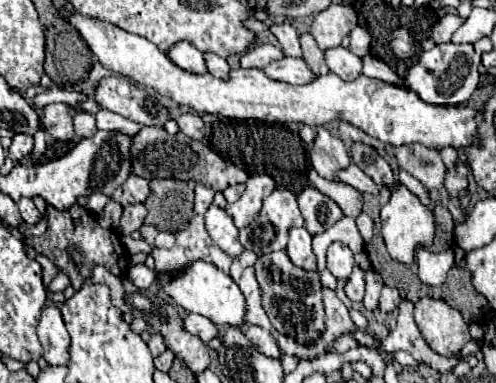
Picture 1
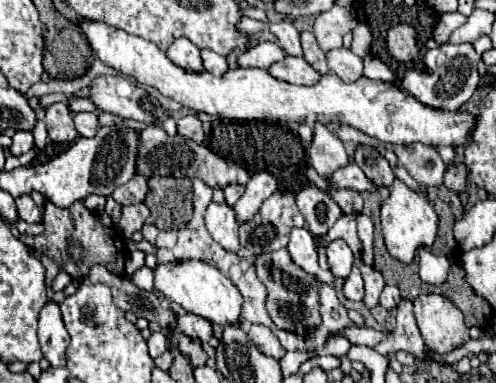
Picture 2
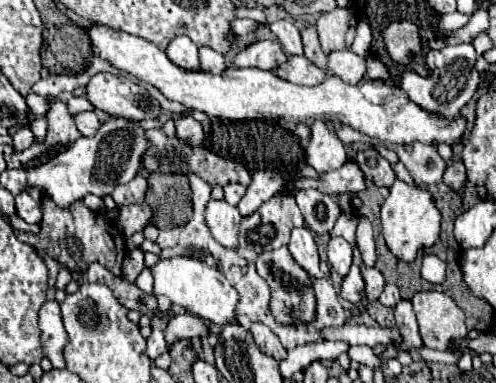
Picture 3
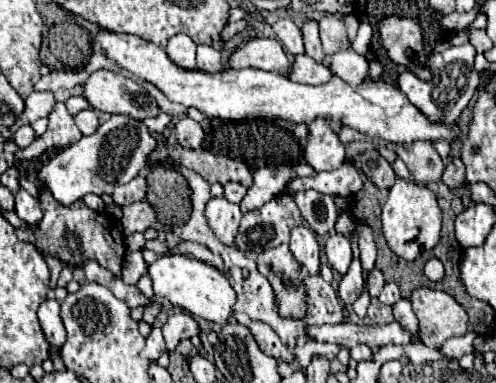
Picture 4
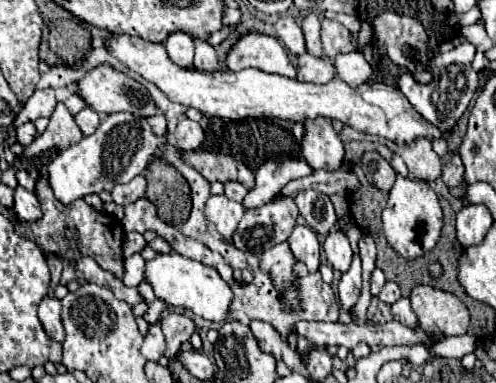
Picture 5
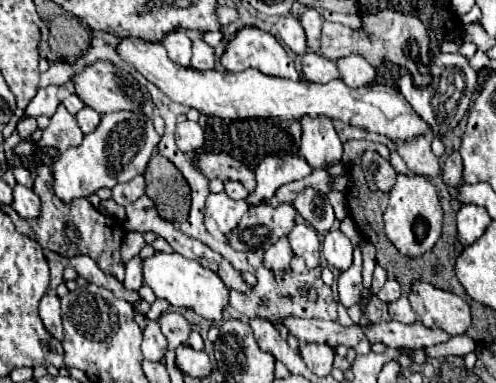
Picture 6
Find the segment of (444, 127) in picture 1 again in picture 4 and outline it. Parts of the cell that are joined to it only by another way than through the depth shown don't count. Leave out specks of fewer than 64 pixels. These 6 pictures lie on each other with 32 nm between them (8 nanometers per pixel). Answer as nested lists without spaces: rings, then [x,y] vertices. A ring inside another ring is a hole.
[[[100,30],[96,34],[100,48],[114,58],[122,68],[138,74],[146,82],[160,88],[170,102],[184,104],[186,108],[198,108],[208,118],[222,120],[244,120],[244,118],[280,118],[290,122],[312,122],[316,118],[340,120],[344,126],[350,126],[362,134],[378,136],[394,144],[406,144],[414,140],[446,140],[450,142],[458,132],[458,124],[452,128],[442,124],[432,124],[422,112],[418,112],[410,100],[400,92],[400,88],[386,84],[382,80],[364,80],[360,86],[352,88],[338,76],[332,76],[330,82],[320,86],[298,84],[288,76],[280,76],[274,72],[264,72],[258,68],[244,70],[222,70],[216,74],[202,70],[186,70],[176,66],[168,54],[152,44],[142,40],[140,36],[116,34],[108,30]]]

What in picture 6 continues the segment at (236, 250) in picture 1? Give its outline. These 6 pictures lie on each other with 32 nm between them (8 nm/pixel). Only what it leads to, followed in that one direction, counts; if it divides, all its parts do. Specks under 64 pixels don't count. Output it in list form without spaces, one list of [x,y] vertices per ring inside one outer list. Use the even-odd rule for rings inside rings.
[[[226,192],[220,194],[208,194],[206,198],[206,216],[210,216],[212,220],[216,220],[218,228],[228,234],[232,228],[236,228],[236,224],[240,222],[240,218],[250,210],[252,206],[246,200],[232,200],[228,198]]]

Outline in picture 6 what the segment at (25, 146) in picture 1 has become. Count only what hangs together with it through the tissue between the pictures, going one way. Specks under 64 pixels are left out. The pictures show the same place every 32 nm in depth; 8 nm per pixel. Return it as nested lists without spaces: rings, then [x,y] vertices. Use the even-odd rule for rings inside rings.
[[[26,116],[26,118],[22,118],[20,122],[18,122],[18,134],[24,138],[24,140],[28,140],[30,138],[30,134],[36,130],[38,126],[36,126],[36,118],[34,116]]]

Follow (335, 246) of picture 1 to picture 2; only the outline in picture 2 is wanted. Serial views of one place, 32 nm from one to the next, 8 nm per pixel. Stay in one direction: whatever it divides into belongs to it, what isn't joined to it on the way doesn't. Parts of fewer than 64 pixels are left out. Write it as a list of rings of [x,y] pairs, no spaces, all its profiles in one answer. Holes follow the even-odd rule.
[[[332,240],[328,244],[328,248],[326,248],[326,254],[328,254],[330,272],[334,276],[346,278],[348,272],[350,272],[350,268],[352,268],[352,262],[354,262],[354,256],[352,256],[350,246],[344,240]]]

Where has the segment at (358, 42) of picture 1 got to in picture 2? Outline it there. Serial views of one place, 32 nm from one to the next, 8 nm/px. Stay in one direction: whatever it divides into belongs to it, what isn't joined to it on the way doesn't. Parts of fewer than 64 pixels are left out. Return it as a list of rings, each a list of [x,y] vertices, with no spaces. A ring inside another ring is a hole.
[[[360,22],[360,24],[354,28],[354,40],[352,40],[350,50],[352,50],[354,54],[360,54],[360,56],[364,58],[364,56],[370,52],[370,42],[372,42],[370,28],[368,28],[364,22]]]

